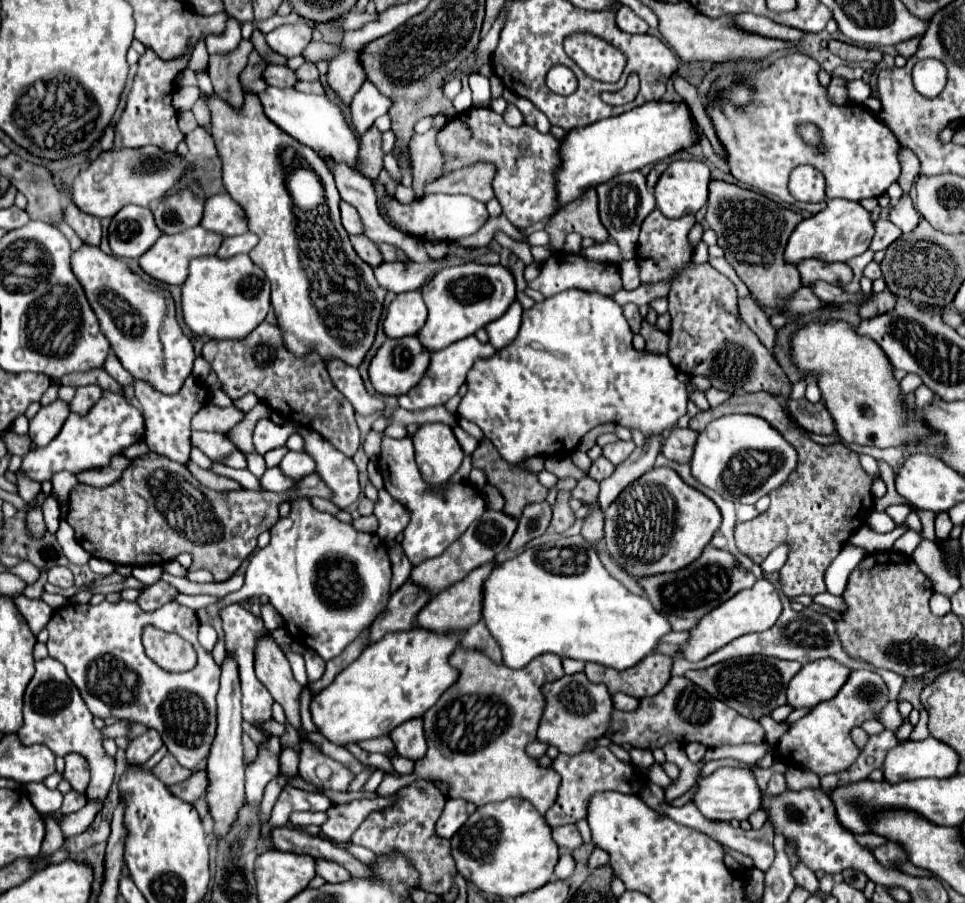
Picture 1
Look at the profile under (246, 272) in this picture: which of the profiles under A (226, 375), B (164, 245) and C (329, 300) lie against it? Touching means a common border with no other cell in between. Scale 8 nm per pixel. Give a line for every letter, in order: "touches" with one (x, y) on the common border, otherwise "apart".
A: touches (234, 338)
B: touches (189, 263)
C: touches (264, 275)

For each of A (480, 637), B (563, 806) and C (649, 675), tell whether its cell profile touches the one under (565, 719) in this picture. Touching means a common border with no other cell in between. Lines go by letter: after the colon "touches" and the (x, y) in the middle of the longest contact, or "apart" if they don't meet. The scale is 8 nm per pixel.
A: apart
B: touches (573, 754)
C: touches (597, 683)

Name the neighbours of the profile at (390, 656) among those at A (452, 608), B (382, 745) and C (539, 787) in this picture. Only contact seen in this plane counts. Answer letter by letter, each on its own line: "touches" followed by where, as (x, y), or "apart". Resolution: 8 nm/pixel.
A: touches (437, 631)
B: touches (373, 738)
C: touches (451, 685)

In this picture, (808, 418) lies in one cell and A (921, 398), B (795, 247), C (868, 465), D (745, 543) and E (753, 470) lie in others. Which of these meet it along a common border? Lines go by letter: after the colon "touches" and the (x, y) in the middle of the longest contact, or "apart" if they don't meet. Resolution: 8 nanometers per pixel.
A: apart
B: apart
C: apart
D: touches (796, 424)
E: apart

